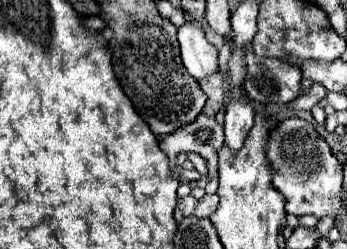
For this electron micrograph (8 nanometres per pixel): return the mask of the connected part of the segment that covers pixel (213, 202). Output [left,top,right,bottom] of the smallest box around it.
[194,194,218,218]

